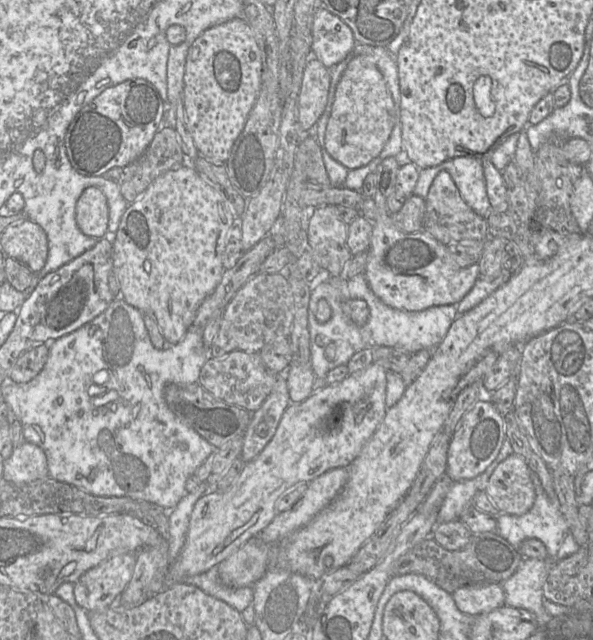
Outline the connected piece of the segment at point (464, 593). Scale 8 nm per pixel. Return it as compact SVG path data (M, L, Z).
M479 583L462 586L456 589L452 596L461 612L474 616L487 613L505 603L502 583Z

